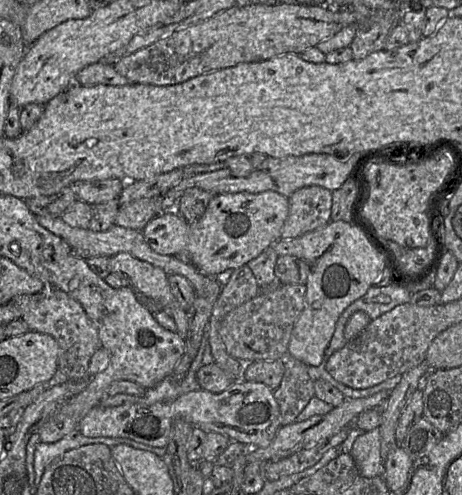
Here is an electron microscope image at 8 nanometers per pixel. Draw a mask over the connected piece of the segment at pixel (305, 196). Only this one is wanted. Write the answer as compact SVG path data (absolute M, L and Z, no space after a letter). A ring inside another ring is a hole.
M318 186L296 190L289 198L289 215L282 239L293 239L331 222L332 191Z

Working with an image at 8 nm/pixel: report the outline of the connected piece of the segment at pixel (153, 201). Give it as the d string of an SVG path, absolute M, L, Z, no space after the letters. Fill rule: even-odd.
M163 196L143 198L119 207L115 224L137 231L144 227L157 215L163 213Z

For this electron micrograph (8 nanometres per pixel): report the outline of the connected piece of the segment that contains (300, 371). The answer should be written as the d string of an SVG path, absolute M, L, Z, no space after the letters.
M285 353L280 359L284 375L280 386L273 391L279 405L282 426L294 423L310 400L315 397L315 382L310 378L309 366Z

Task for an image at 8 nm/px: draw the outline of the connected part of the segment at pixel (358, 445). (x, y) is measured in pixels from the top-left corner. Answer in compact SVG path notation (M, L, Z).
M378 429L359 435L353 443L350 455L358 468L359 476L382 477L384 466Z

